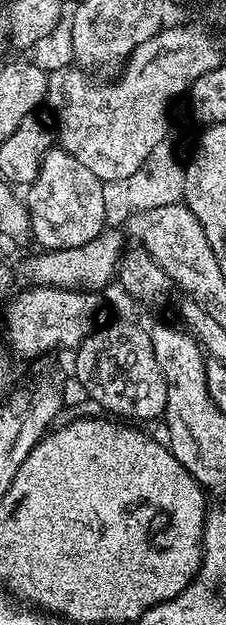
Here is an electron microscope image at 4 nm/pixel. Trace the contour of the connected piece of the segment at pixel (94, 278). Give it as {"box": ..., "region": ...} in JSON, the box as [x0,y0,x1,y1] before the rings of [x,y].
{"box":[16,230,124,290],"region":[[[103,230],[92,242],[68,250],[38,250],[35,256],[26,256],[16,264],[16,272],[26,279],[27,285],[43,284],[49,288],[76,288],[79,290],[102,290],[109,280],[115,279],[118,262],[122,259],[124,243],[118,232]]]}

